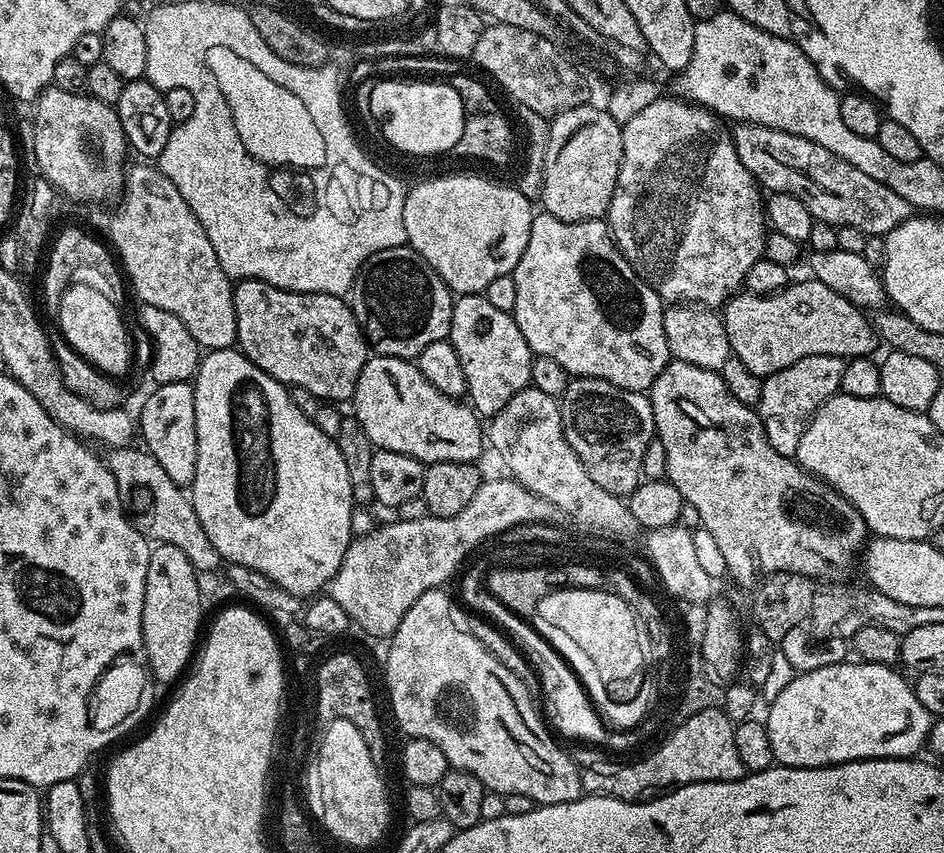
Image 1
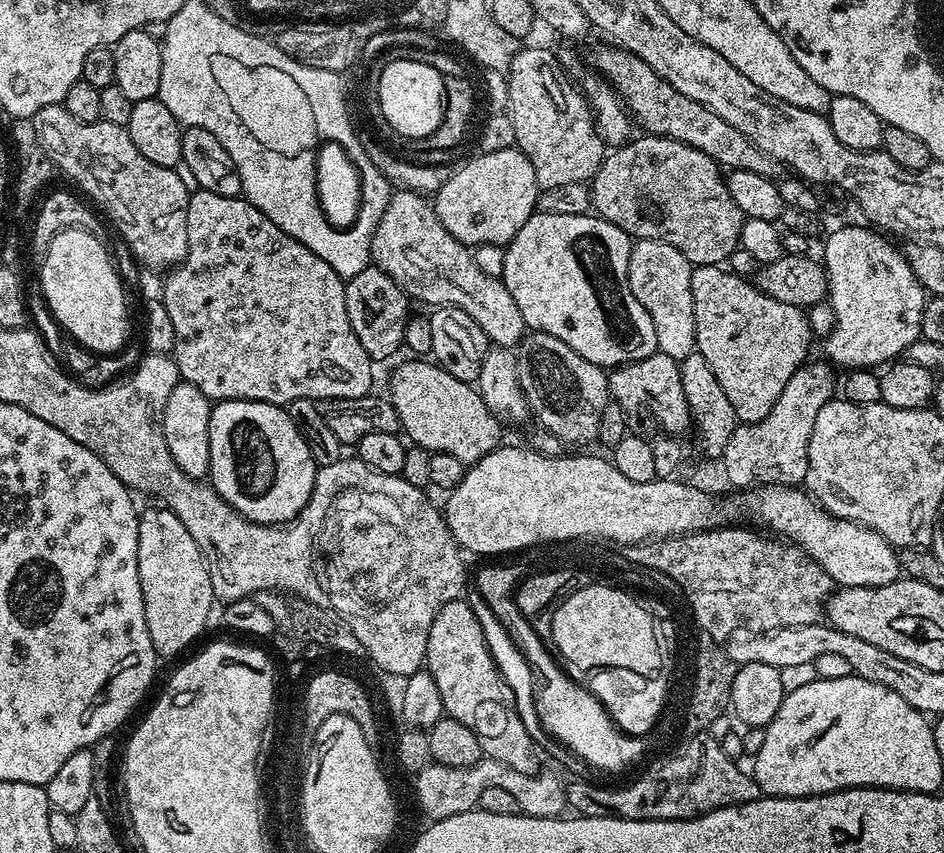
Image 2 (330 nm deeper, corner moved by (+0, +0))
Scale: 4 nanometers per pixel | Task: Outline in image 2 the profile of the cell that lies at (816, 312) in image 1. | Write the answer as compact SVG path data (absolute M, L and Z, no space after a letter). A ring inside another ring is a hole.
M698 264L693 267L690 278L690 294L694 294L694 326L696 327L696 351L706 358L714 378L722 386L730 406L734 406L737 421L742 424L762 422L770 414L782 386L790 382L790 374L801 368L809 359L808 347L814 337L805 309L786 306L778 298L770 298L751 279L735 276L727 267L719 264Z

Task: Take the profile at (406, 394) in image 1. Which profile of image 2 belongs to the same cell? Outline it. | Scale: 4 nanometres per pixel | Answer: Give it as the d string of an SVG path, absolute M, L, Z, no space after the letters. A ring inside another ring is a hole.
M408 358L405 364L400 364L392 372L392 392L390 399L394 410L398 410L400 427L403 435L417 448L425 448L427 452L454 454L458 462L466 466L477 464L486 454L501 447L501 421L488 408L479 392L469 381L454 378L445 368L424 358Z

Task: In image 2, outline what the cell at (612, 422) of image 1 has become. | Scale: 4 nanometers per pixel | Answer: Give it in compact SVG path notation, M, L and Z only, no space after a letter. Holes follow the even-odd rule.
M529 331L514 349L517 376L528 400L531 415L541 429L552 432L565 445L584 444L596 440L602 410L610 402L609 373L594 362L586 362L582 354L570 350L566 342L558 342L545 332Z

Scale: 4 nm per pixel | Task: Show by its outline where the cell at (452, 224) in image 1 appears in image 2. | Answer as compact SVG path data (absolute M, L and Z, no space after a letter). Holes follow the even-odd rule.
M512 147L497 152L481 151L473 160L468 160L452 177L445 179L440 188L434 192L434 207L442 226L458 238L458 242L469 246L477 244L503 244L508 245L526 226L538 208L538 189L534 178L534 166L530 166L530 158L522 154L517 147Z

